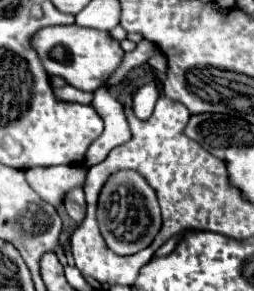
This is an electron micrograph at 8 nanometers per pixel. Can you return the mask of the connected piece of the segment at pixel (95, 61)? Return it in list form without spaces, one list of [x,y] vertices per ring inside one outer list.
[[[65,25],[65,27],[45,27],[33,37],[33,47],[39,53],[49,75],[63,77],[69,85],[81,91],[95,91],[97,87],[105,85],[107,79],[113,75],[115,69],[123,63],[125,51],[121,43],[109,33],[79,25]]]

